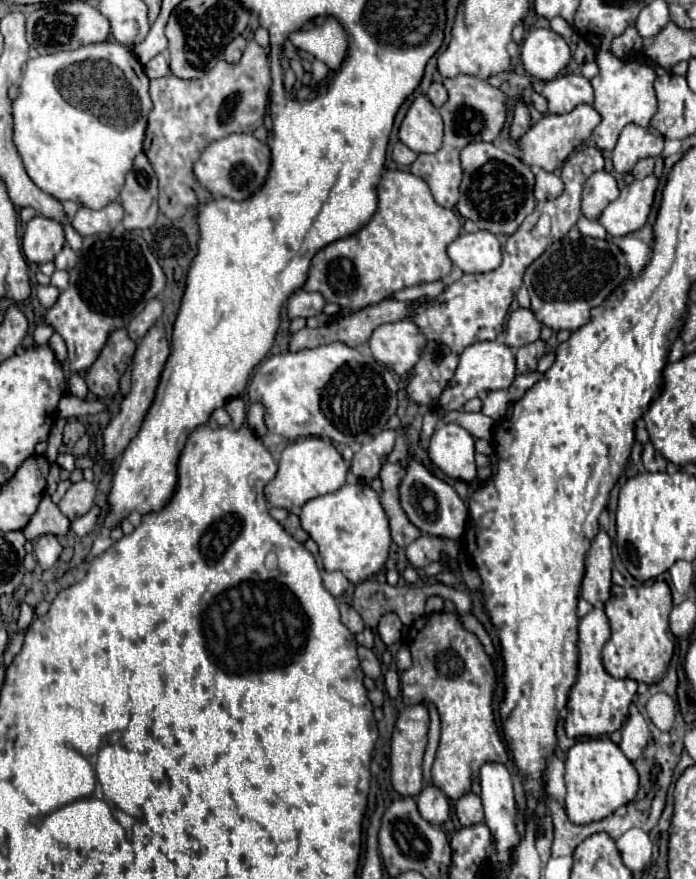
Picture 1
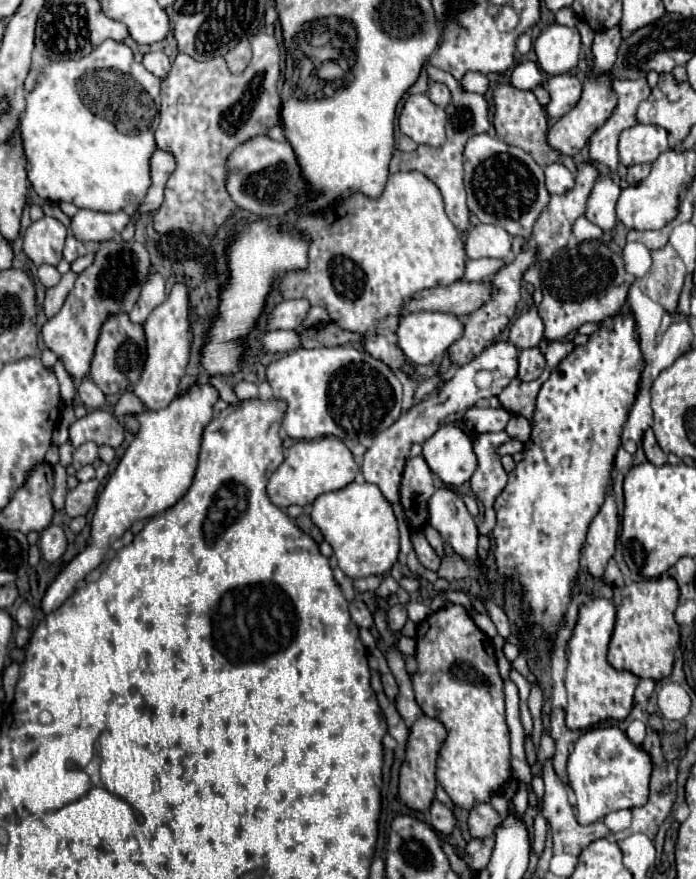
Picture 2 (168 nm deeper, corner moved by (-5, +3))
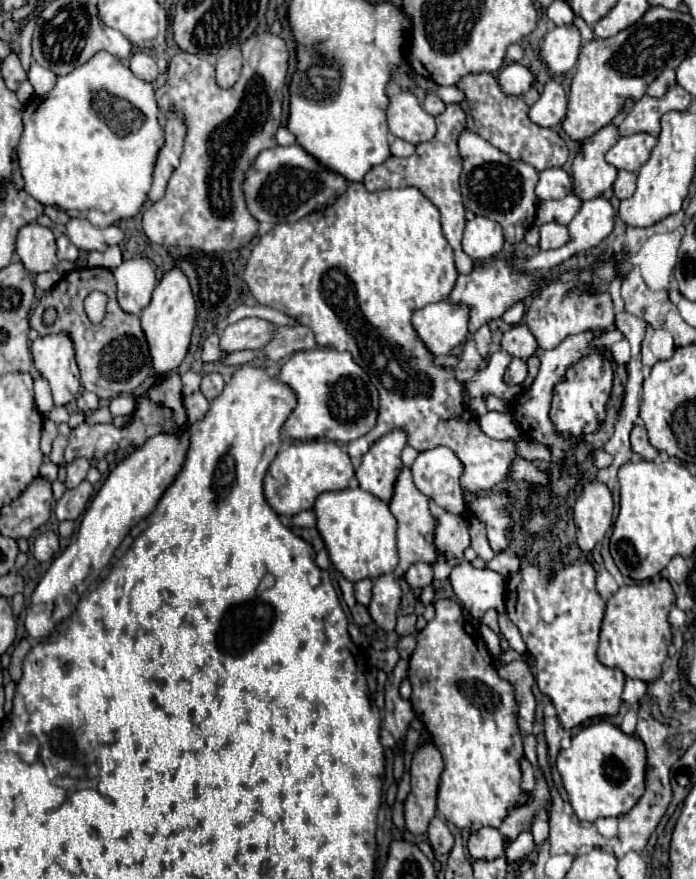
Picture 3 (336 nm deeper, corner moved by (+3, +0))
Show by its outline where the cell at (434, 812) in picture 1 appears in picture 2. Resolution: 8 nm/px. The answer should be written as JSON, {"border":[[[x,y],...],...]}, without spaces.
{"border":[[[433,801],[429,813],[431,813],[431,825],[433,825],[433,829],[437,833],[441,833],[441,835],[451,835],[453,827],[455,827],[453,813],[443,803],[439,803],[439,801]]]}

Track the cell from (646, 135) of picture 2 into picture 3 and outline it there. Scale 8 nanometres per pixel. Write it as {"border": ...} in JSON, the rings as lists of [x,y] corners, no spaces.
{"border":[[[637,132],[631,136],[623,136],[617,140],[617,144],[605,154],[605,160],[613,164],[617,170],[629,170],[637,172],[651,154],[651,148],[655,146],[655,138],[645,132]]]}

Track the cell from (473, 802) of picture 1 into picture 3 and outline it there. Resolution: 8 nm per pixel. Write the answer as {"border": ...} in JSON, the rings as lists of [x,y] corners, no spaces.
{"border":[[[479,828],[473,830],[469,840],[467,840],[467,848],[471,858],[477,860],[491,860],[495,856],[503,856],[503,836],[499,834],[497,828]]]}

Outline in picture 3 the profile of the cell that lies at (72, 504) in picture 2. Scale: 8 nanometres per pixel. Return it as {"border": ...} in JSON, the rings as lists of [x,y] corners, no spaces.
{"border":[[[83,480],[77,488],[67,490],[55,506],[57,520],[77,520],[83,514],[91,494],[93,494],[93,486],[87,480]]]}

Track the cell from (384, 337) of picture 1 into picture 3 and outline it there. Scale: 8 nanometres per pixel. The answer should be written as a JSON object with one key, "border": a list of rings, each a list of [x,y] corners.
{"border":[[[435,302],[417,310],[411,324],[433,356],[445,356],[467,338],[467,308]]]}

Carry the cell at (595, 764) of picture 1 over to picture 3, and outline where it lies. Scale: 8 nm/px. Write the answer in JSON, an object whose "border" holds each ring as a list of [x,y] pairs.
{"border":[[[595,722],[581,728],[581,732],[573,736],[571,746],[559,752],[557,770],[579,820],[595,822],[601,816],[621,816],[627,814],[645,792],[645,746],[609,722]]]}

